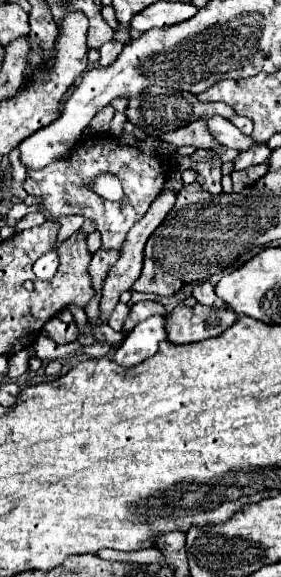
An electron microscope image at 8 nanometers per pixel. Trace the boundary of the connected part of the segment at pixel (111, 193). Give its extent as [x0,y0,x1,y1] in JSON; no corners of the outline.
[92,173,124,201]

